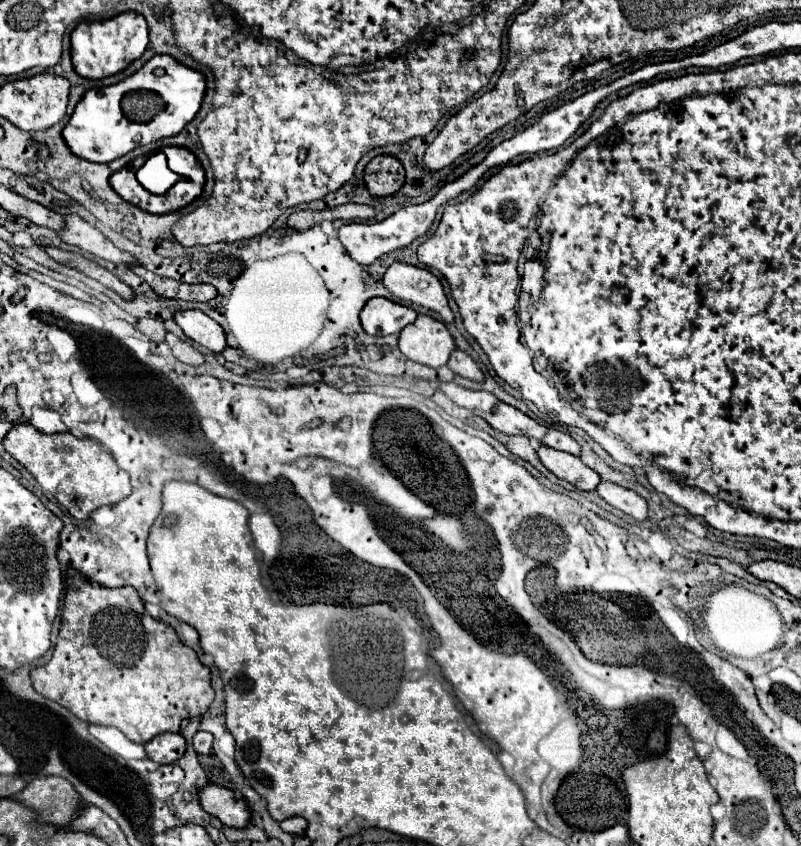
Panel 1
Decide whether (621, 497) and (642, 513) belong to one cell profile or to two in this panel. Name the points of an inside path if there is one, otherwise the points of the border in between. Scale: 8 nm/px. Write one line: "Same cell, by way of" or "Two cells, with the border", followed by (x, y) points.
Same cell, by way of (632, 500)

